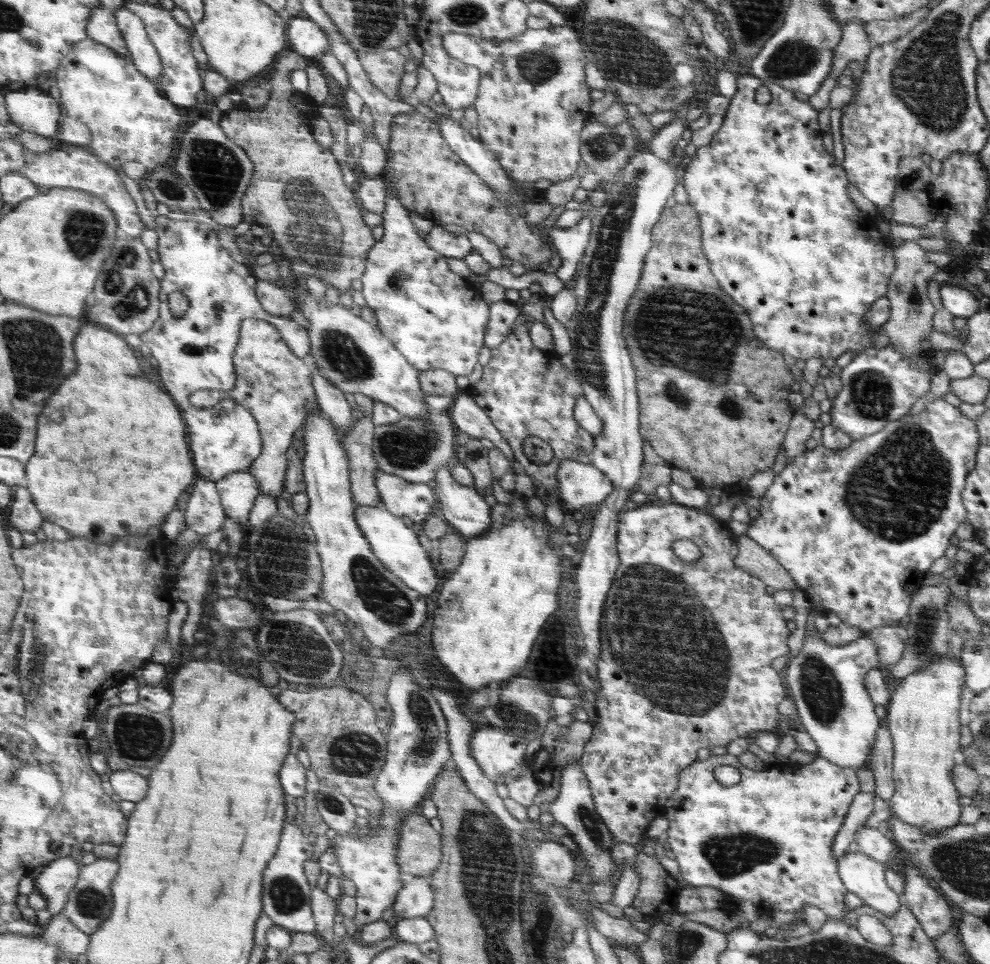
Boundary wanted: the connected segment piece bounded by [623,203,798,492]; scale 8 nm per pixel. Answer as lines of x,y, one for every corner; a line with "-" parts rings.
687,203
665,207
659,219
660,224
655,224
656,232
651,232
652,236
656,236
656,248
652,248
652,256
648,256
648,268
644,268
644,284
640,284
640,292
636,292
632,308
628,308
628,324
623,324
627,348
631,353
635,372
638,373
642,436
670,467
691,472
699,484
718,489
718,492
723,486
730,486
730,490
742,492
746,490
749,479
757,472
774,467
783,450
783,440
790,431
791,420
795,419
797,412
797,409
792,407
792,388
796,388
798,384
796,372
792,372
793,365
788,364
788,356
763,344
754,331
754,323
749,313
724,292
717,277
711,273
710,263
702,250
699,216
692,205

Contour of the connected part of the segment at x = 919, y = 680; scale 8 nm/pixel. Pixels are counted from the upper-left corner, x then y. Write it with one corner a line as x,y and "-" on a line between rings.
950,654
939,656
926,669
920,669
906,678
902,678
887,704
886,726
893,740
893,783
895,791
890,799
892,814
908,824
916,825
923,830
945,830
958,824
960,806
958,806
958,789
955,787
952,768
954,752
960,742
960,692
967,670
963,662
949,659

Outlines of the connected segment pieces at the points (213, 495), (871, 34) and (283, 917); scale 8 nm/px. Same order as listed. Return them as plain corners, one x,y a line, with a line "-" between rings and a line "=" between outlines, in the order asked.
205,476
197,481
187,504
186,515
189,528
200,536
212,535
222,530
222,524
229,514
218,482
=
924,6
919,11
912,12
894,20
871,20
865,24
865,31
872,47
878,47
906,36
917,24
924,20
930,8
=
294,821
284,826
282,840
275,852
274,858
268,862
264,870
262,882
262,902
264,914
272,919
276,926
280,926
292,933
315,933
314,910
311,909
311,890
304,874
304,864
314,854
314,844
308,841
305,826
294,824

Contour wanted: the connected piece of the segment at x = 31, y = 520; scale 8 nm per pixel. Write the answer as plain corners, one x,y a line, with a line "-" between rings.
27,484
16,487
11,512
11,522
20,533
34,534
47,523

